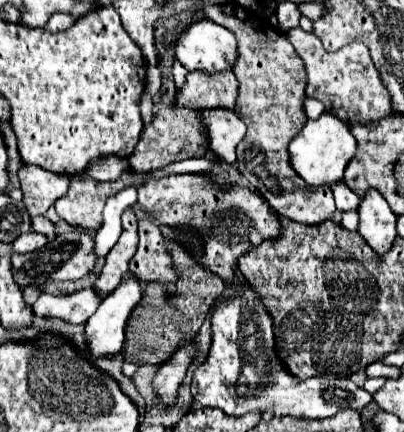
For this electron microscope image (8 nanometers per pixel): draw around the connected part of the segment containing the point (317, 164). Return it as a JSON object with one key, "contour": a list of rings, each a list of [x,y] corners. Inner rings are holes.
{"contour":[[[321,114],[317,120],[307,120],[303,130],[289,142],[289,162],[293,170],[305,180],[307,186],[333,186],[341,182],[349,158],[355,154],[355,138],[349,134],[347,122],[337,120],[333,114]]]}

